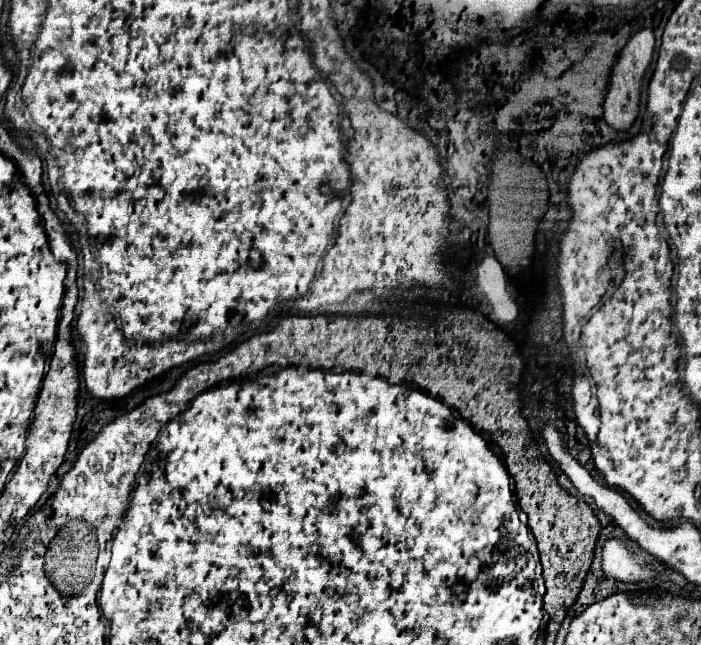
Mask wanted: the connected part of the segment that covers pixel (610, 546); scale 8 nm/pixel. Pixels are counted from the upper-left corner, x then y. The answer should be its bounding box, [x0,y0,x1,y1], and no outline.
[603,538,657,582]

